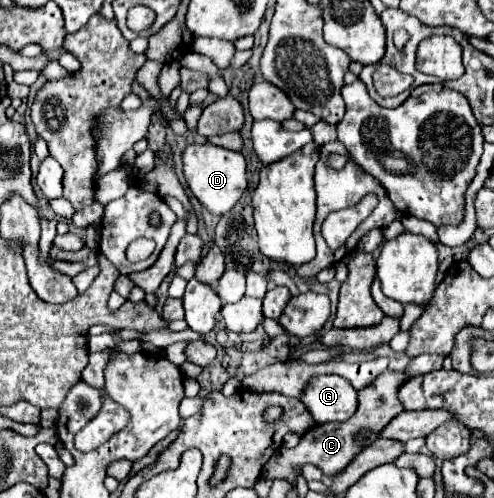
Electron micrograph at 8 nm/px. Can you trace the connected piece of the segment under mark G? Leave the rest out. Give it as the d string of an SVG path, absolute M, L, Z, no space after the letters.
M335 374L313 376L299 400L317 424L343 422L357 410L357 392L345 378Z

